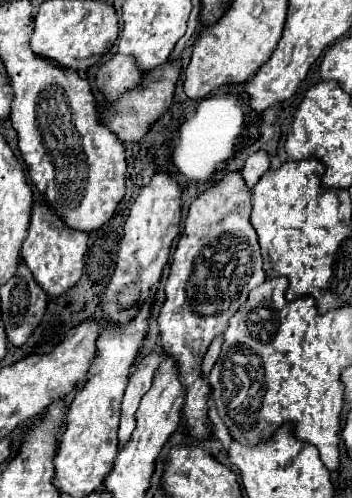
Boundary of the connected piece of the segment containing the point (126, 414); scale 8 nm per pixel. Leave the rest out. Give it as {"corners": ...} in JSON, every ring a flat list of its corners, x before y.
{"corners":[[157,353,147,355,141,363,135,365,131,377,129,377,129,385,125,389,125,397,123,397,123,407,121,407,121,425,119,425,119,447,125,447,125,443,129,443,129,437,135,431,135,413,139,409,139,401,141,397,151,389,151,381,155,375,155,369,159,367,161,357]]}

